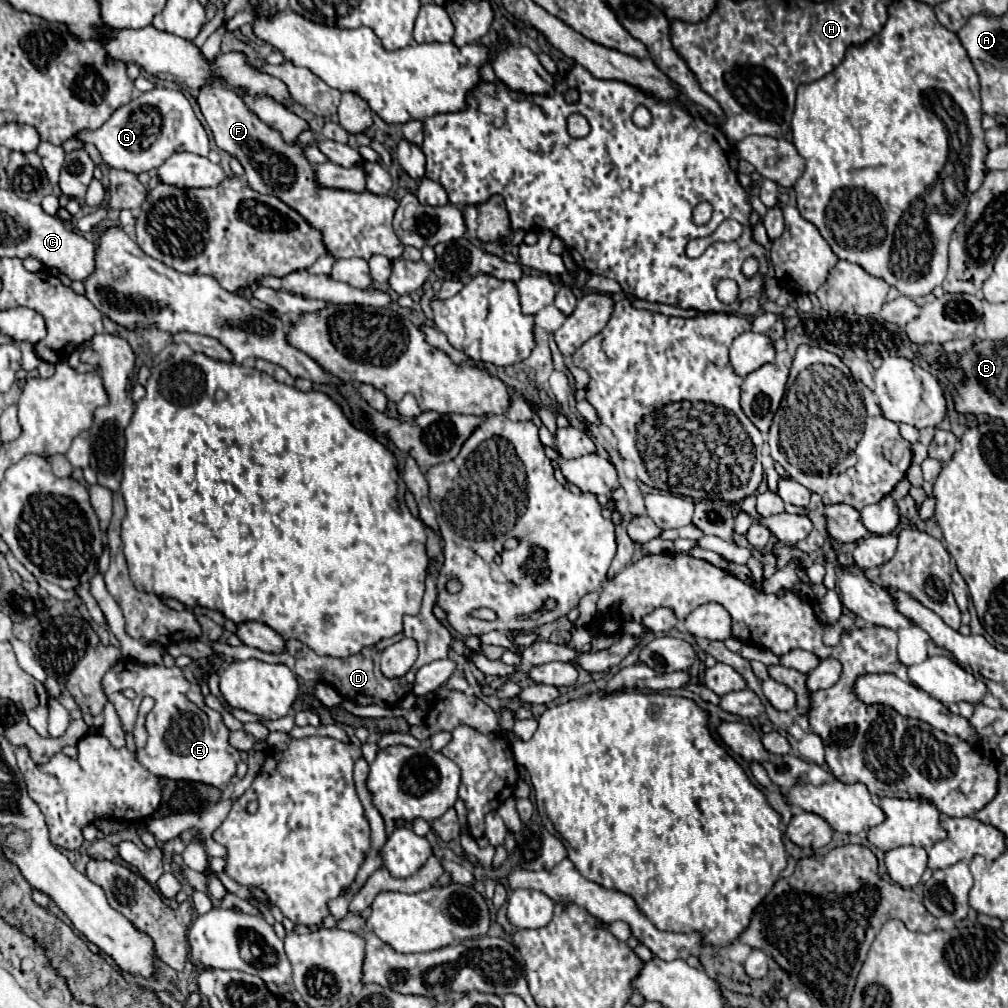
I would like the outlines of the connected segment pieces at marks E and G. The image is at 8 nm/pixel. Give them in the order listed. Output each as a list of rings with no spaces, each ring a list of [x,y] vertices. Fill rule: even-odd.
[[[118,660],[102,680],[102,690],[106,698],[116,706],[122,728],[126,732],[126,746],[138,754],[138,760],[152,774],[172,780],[190,780],[190,782],[202,782],[216,788],[224,788],[226,782],[236,774],[240,752],[228,744],[228,728],[224,726],[220,712],[207,707],[204,696],[200,692],[196,693],[190,689],[186,694],[188,688],[190,684],[182,676],[180,668],[176,666],[166,668],[158,664],[146,666],[134,660]],[[126,688],[132,688],[136,692],[134,700],[128,700],[122,694],[122,690]],[[146,696],[152,696],[156,704],[146,720],[148,742],[144,748],[138,750],[134,746],[132,728],[136,722],[138,706]]]
[[[154,88],[144,92],[136,100],[130,100],[118,108],[102,128],[80,130],[74,138],[82,144],[92,142],[106,166],[122,168],[134,174],[158,168],[174,152],[192,152],[198,156],[208,156],[210,152],[208,134],[196,118],[192,104],[180,90],[168,88]]]

